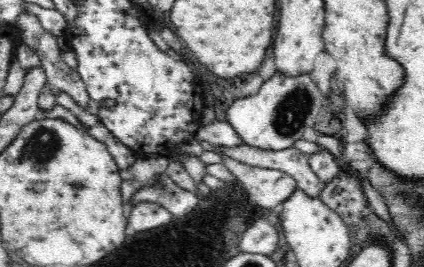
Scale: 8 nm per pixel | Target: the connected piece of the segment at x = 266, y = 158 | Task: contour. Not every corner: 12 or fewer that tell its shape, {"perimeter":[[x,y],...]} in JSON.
{"perimeter":[[240,144],[226,153],[249,165],[282,171],[307,195],[325,186],[297,147],[273,152]]}

